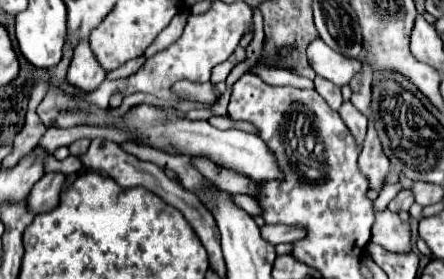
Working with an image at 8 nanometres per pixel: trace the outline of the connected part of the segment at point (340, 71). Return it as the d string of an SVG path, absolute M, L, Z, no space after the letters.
M315 39L309 45L307 55L309 55L309 63L315 69L315 73L333 81L339 87L349 85L351 79L361 73L361 61L359 59L343 57L341 53L327 47L321 39Z

